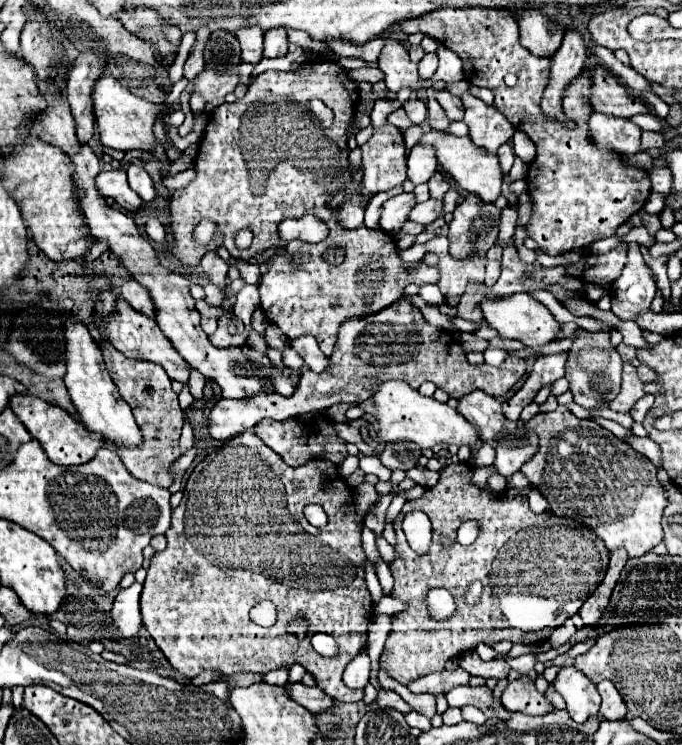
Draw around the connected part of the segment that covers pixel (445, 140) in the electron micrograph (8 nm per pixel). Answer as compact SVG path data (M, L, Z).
M429 131L427 135L423 135L423 139L419 143L435 147L439 165L467 193L479 195L487 203L493 203L501 195L503 175L501 175L501 165L499 165L497 153L487 153L487 149L479 149L469 137L455 137L455 135L447 135L447 133L441 133L441 131Z

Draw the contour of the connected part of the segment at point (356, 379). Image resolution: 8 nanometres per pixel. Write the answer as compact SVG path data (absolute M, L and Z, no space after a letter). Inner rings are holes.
M401 297L399 301L395 301L395 305L389 305L387 309L375 315L345 321L339 329L339 339L331 355L331 367L316 374L304 366L301 371L301 383L291 397L283 397L279 393L261 393L247 401L219 399L207 417L207 431L211 439L229 441L245 429L251 429L265 417L283 421L287 417L297 417L309 411L329 409L335 403L361 403L371 397L371 381L401 379L415 389L421 383L431 381L455 399L465 397L467 393L477 389L493 397L501 397L525 373L527 363L517 357L507 357L499 367L491 367L487 363L483 363L481 367L471 365L465 357L465 351L459 349L459 343L455 341L453 333L429 325L423 319L421 311L411 303L411 299Z

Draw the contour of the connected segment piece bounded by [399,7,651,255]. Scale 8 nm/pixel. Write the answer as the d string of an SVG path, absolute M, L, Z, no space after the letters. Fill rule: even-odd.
M443 7L417 19L399 21L399 27L407 35L431 35L455 51L463 61L465 79L471 85L491 89L501 113L535 143L537 157L529 165L525 179L533 199L527 235L539 247L545 247L547 255L561 255L611 237L619 225L643 209L651 193L649 173L641 167L627 167L621 153L599 149L589 137L589 117L593 109L589 101L591 77L587 77L587 69L583 69L581 75L567 85L567 93L563 93L563 113L569 121L575 121L575 127L569 129L563 121L543 117L539 101L547 87L547 77L551 77L551 61L547 57L535 57L521 47L517 21L509 9Z

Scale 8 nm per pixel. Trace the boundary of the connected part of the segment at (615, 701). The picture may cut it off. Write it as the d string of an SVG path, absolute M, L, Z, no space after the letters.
M605 679L605 681L597 683L597 691L603 697L603 703L601 703L601 709L599 709L599 715L603 719L615 721L615 719L623 719L627 715L625 701L623 701L623 697L619 695L619 691L615 689L615 685L611 681Z

